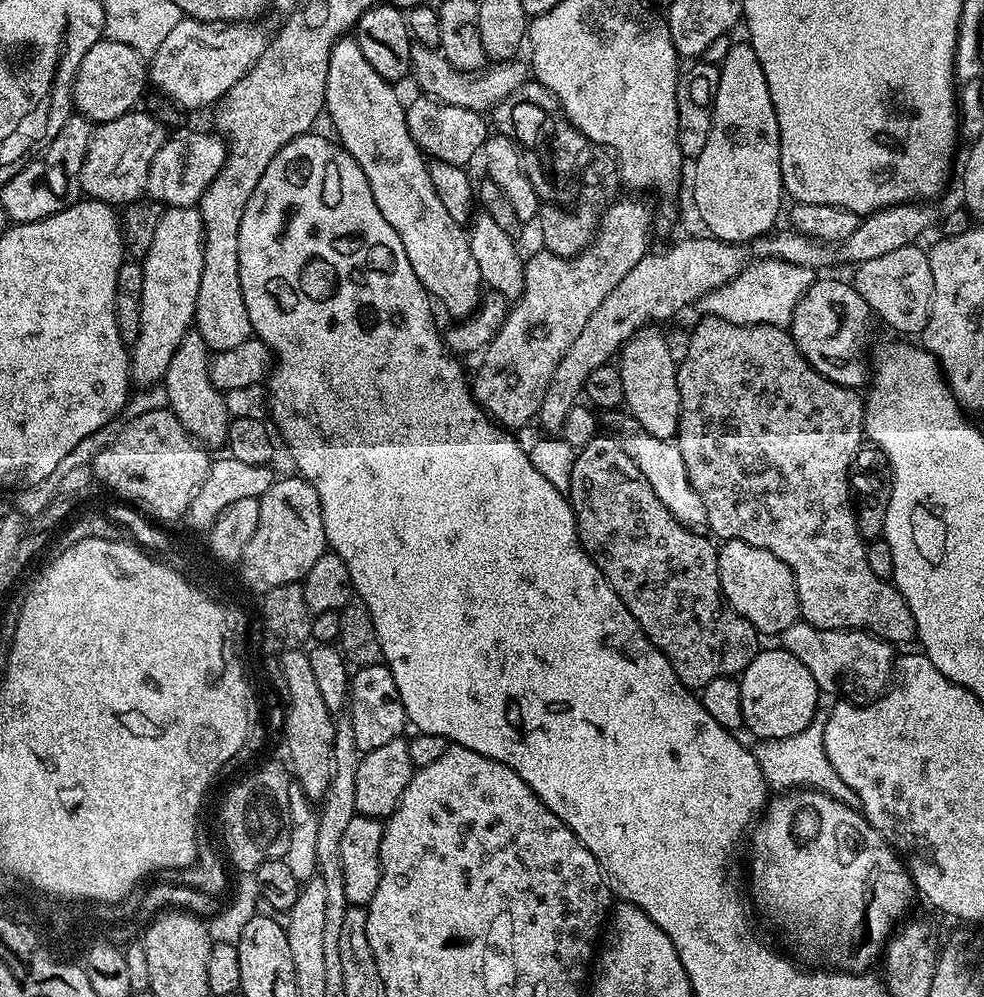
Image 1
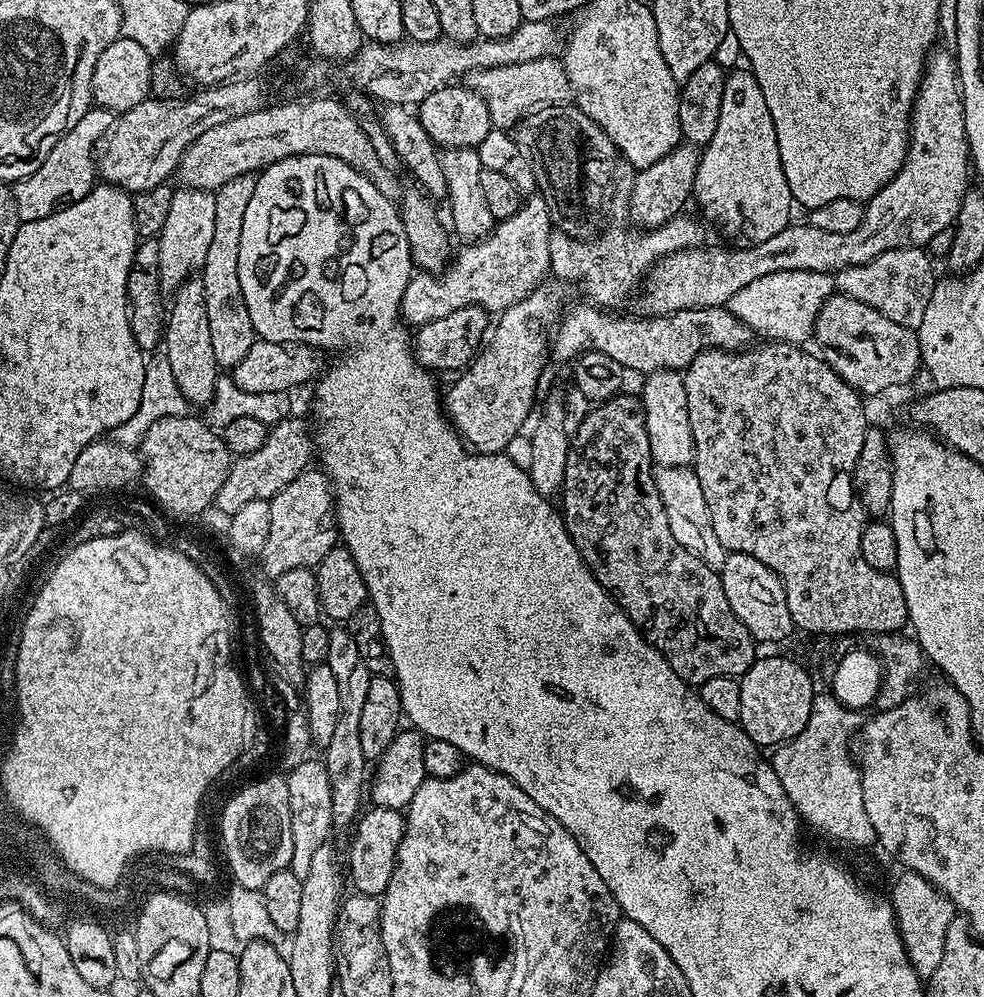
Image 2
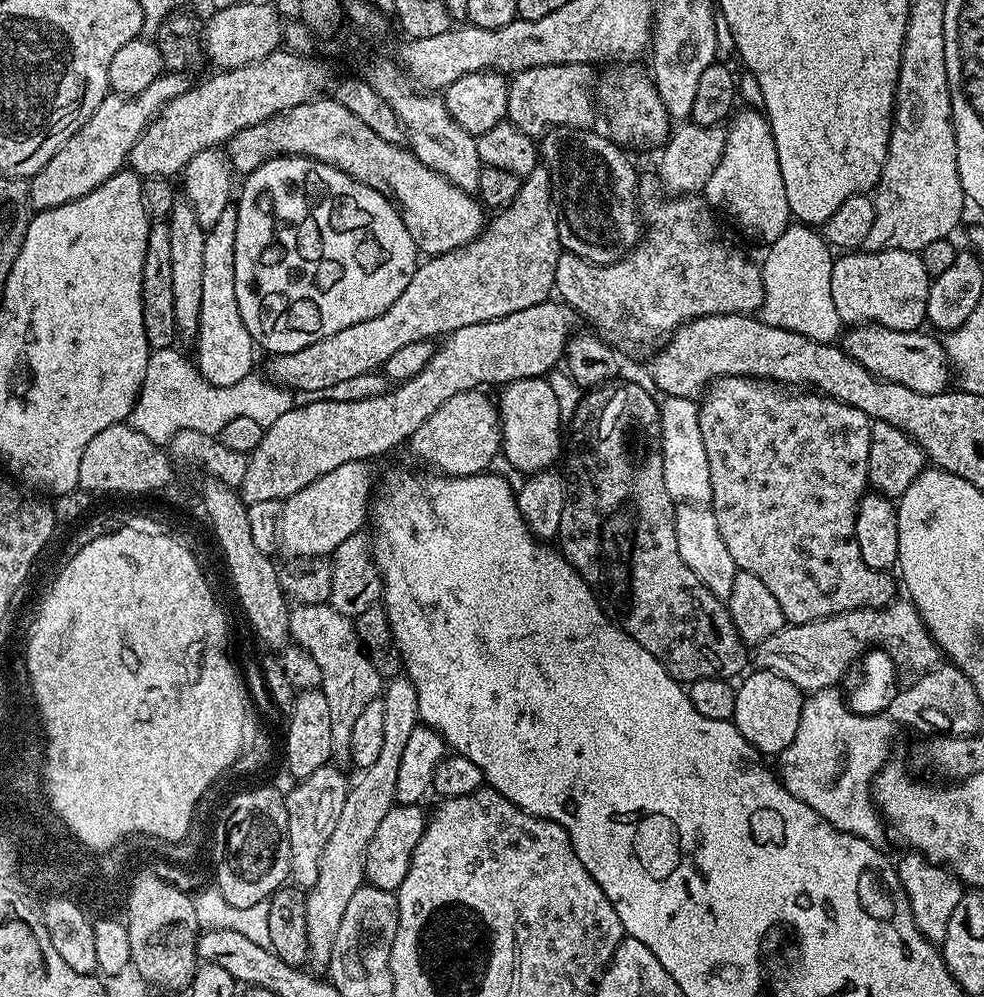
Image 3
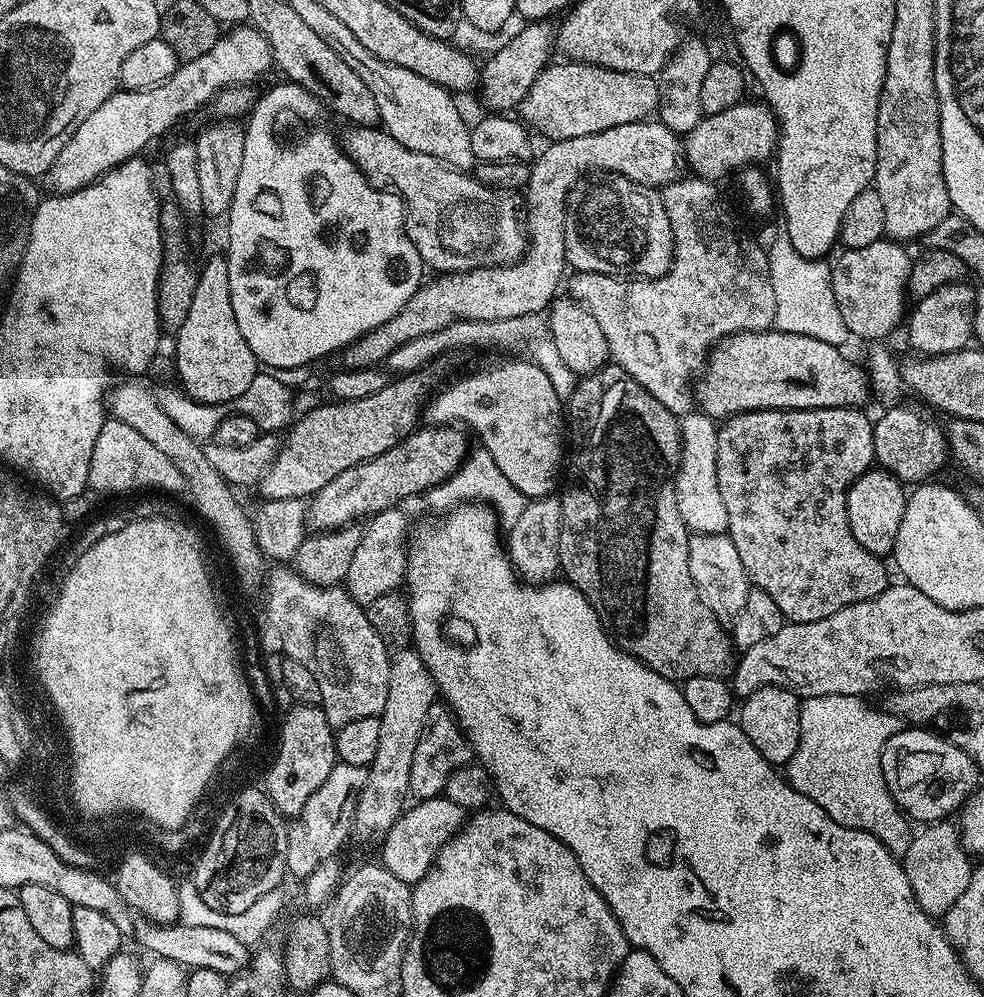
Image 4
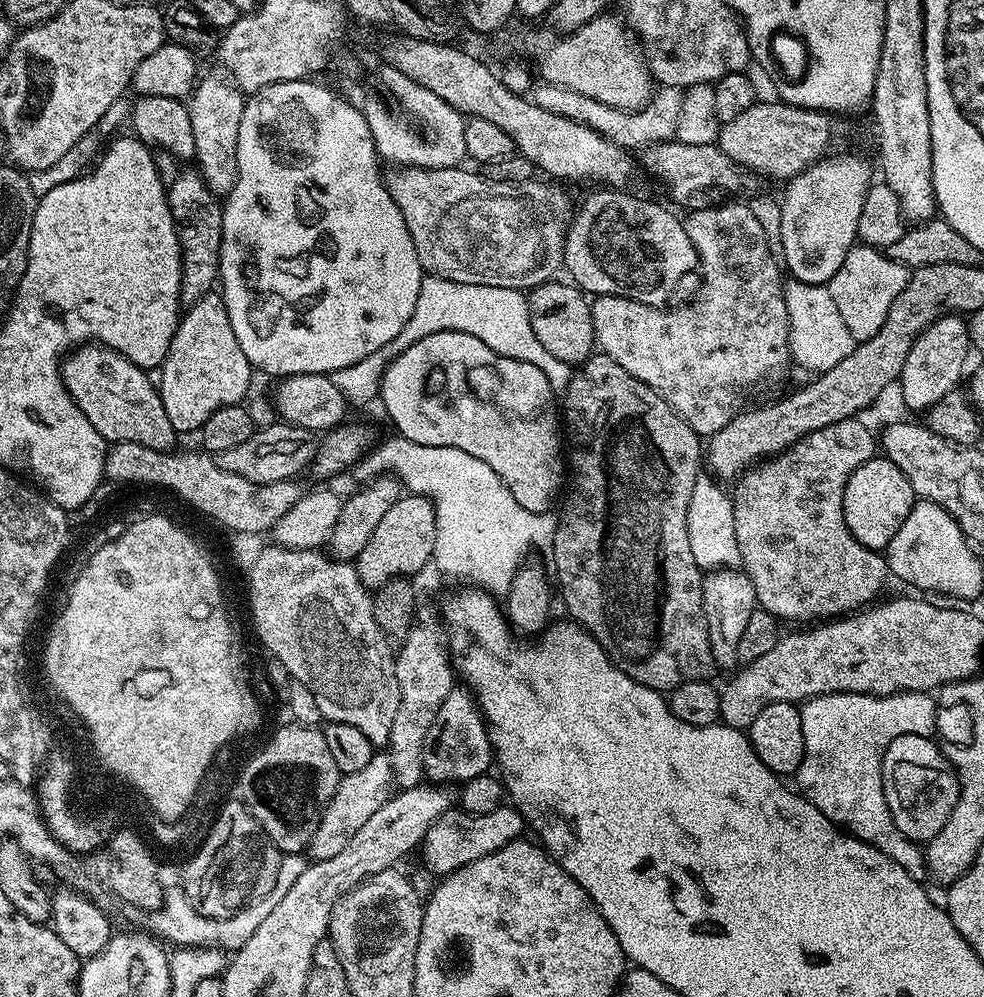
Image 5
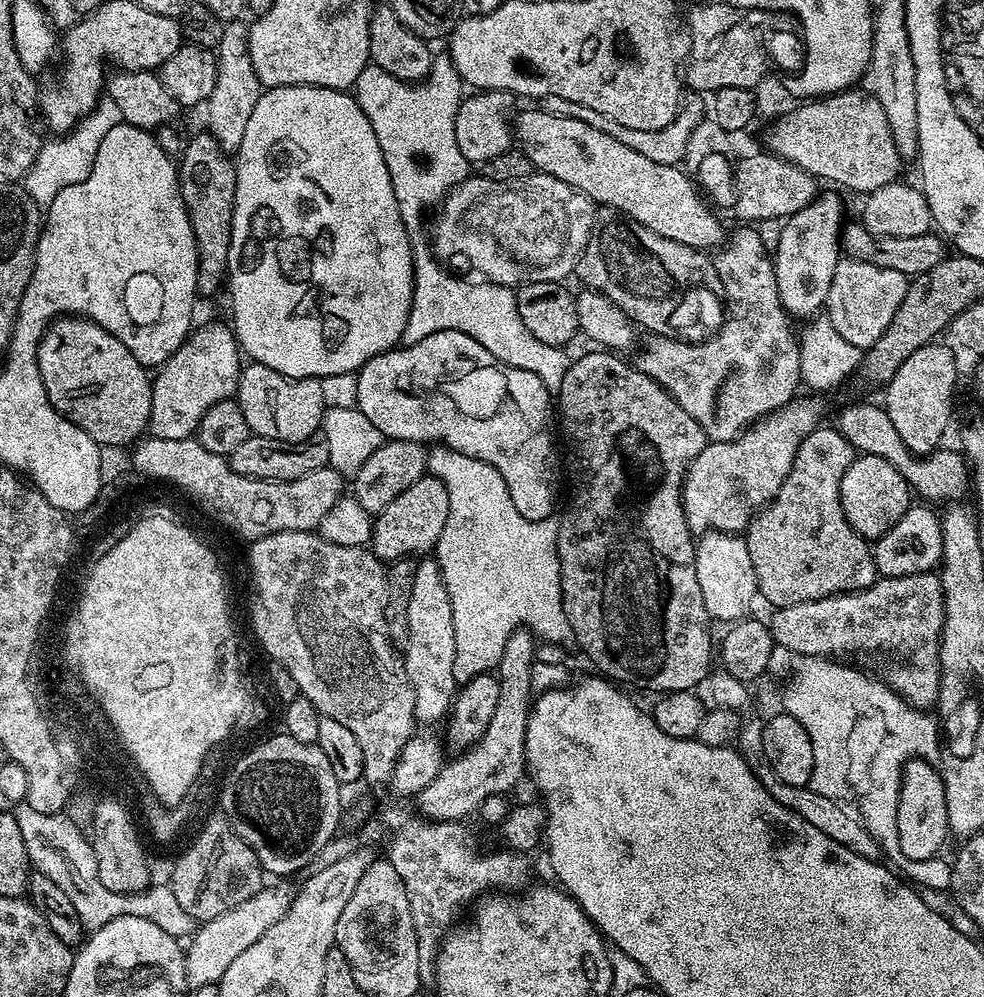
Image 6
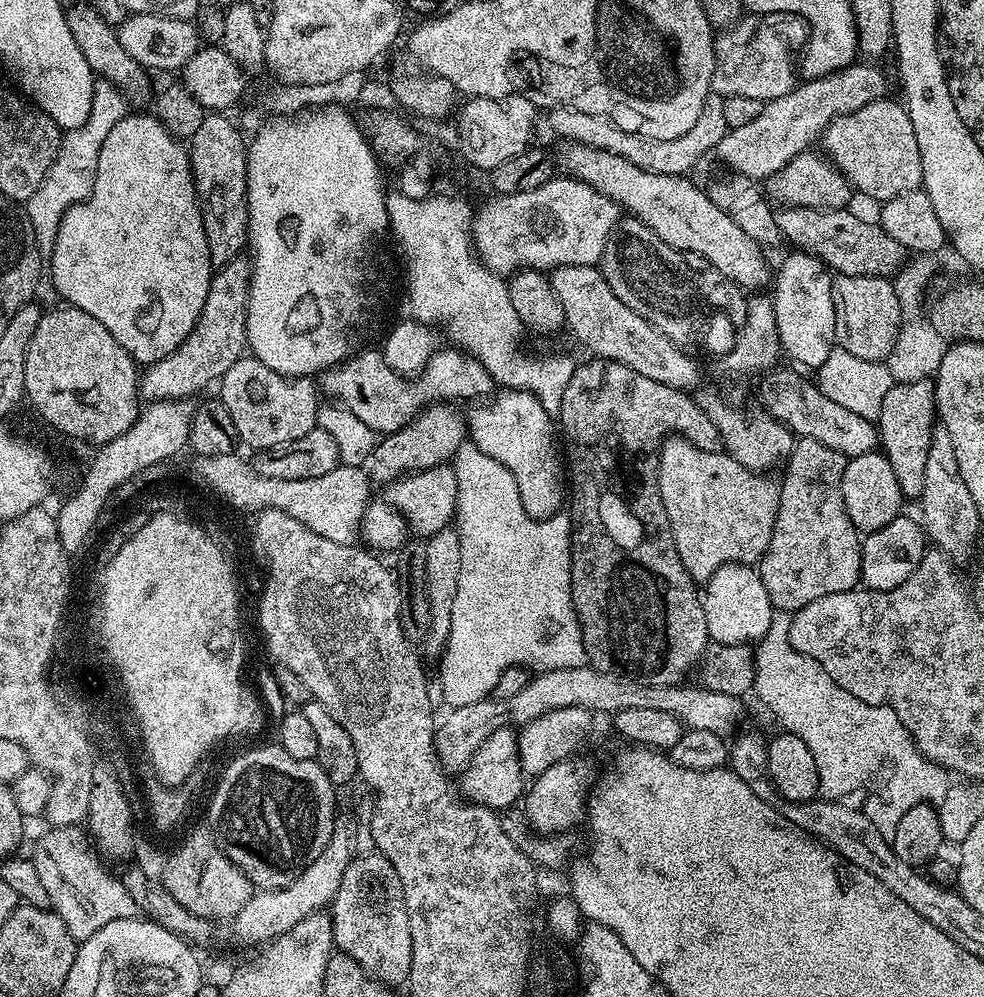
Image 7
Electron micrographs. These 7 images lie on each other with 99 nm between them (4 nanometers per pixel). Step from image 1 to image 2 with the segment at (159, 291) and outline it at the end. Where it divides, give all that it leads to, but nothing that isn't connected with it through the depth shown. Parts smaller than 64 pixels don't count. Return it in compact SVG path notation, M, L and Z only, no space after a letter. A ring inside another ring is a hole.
M181 187L173 191L170 202L170 214L166 226L159 234L158 270L160 271L159 291L171 294L189 276L199 273L206 262L206 250L210 250L210 241L214 239L214 202L215 195L197 188Z

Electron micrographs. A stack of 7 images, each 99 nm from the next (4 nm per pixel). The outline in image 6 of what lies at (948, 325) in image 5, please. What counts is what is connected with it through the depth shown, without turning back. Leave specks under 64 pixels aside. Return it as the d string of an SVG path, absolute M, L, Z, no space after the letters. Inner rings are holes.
M933 342L914 350L902 366L898 366L898 374L890 378L883 389L882 407L890 414L890 422L894 422L894 430L898 430L898 438L915 456L926 456L936 451L948 423L952 420L952 395L956 392L956 356L947 343Z

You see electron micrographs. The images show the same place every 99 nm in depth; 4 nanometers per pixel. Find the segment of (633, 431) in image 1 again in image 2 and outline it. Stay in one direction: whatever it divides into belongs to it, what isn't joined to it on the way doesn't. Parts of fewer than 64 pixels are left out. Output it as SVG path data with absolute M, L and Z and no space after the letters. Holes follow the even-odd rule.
M658 466L653 471L653 476L663 508L666 510L667 521L670 522L670 532L678 544L696 557L702 558L707 565L723 567L727 552L720 543L718 534L714 532L713 518L710 517L710 510L706 498L703 497L695 469Z

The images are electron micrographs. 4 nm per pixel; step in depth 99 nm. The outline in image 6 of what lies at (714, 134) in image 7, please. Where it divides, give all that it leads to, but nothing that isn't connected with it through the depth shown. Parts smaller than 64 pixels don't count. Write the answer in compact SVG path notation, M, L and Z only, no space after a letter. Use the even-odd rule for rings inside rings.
M557 96L543 97L542 107L544 111L550 114L558 114L566 118L578 118L582 122L618 138L618 142L630 146L630 150L638 150L638 154L646 154L646 158L650 158L650 162L676 166L684 159L687 143L690 142L690 134L694 134L696 127L706 118L705 101L703 104L700 101L703 99L692 99L696 100L685 99L683 101L682 111L676 115L674 122L670 122L670 126L666 126L662 130L630 130L630 126L622 126L622 122L614 122L614 118L606 118L606 114L598 114L598 110L590 110L590 106L578 106L578 102L570 102L566 98L558 98Z

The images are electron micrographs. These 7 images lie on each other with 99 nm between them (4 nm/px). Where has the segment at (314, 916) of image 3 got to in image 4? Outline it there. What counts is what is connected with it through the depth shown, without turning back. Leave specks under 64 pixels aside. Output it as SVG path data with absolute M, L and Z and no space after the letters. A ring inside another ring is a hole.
M415 648L399 649L391 657L391 662L390 691L386 694L386 706L378 717L378 754L374 754L374 762L367 767L366 786L362 788L352 819L352 832L364 840L371 836L378 838L388 832L404 811L404 799L410 796L410 765L414 750L418 746L418 738L422 738L432 705L438 700L436 684Z

